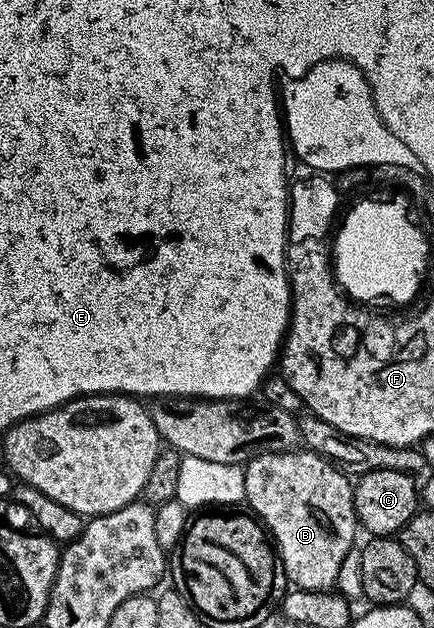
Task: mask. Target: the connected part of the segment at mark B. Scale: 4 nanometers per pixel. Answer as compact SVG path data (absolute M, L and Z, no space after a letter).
M306 447L290 453L262 453L252 457L246 462L243 474L246 504L275 538L288 582L297 589L334 590L345 555L357 545L352 478L340 466Z

